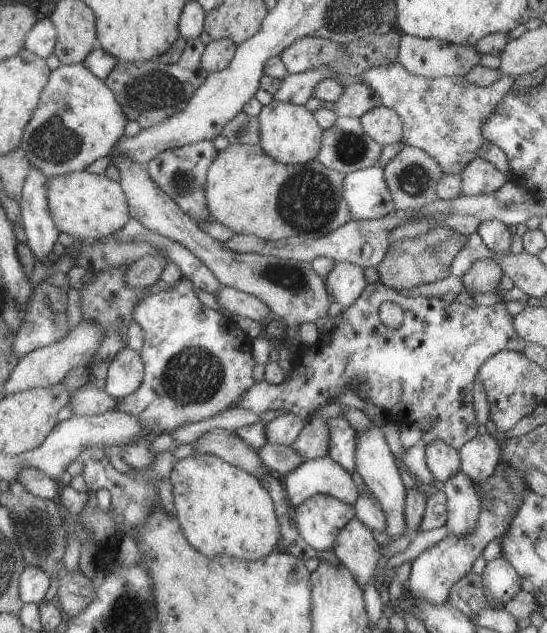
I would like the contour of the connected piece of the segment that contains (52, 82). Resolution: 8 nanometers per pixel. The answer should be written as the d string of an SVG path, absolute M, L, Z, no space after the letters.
M83 63L59 65L50 71L38 108L24 131L21 148L31 166L48 178L74 171L85 171L92 162L111 156L129 120L114 93Z

